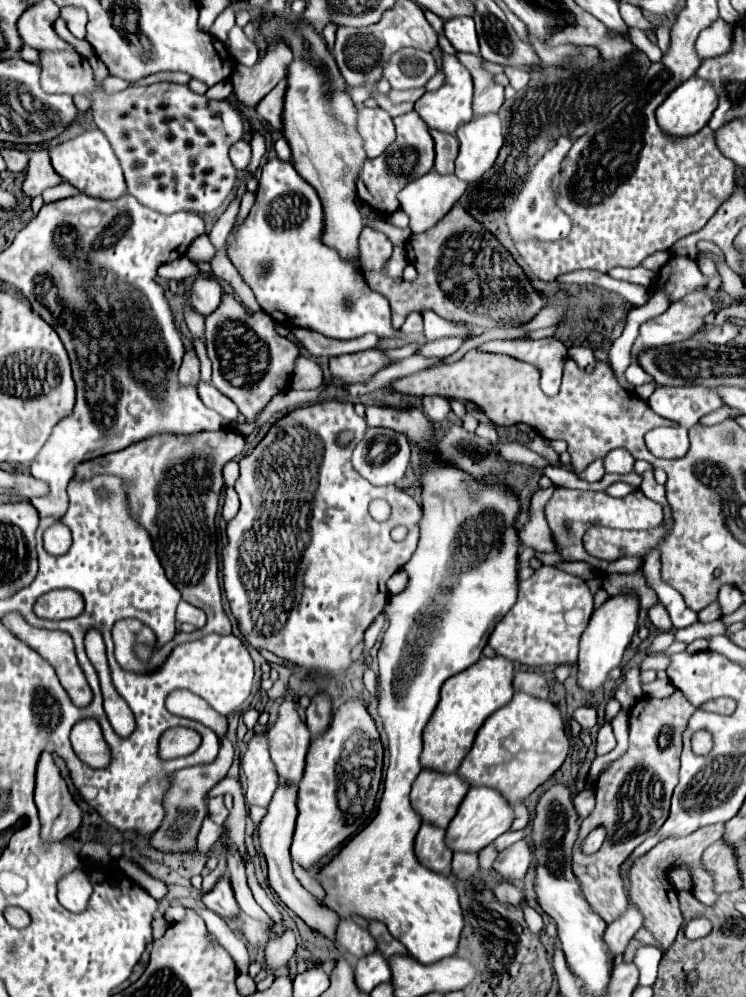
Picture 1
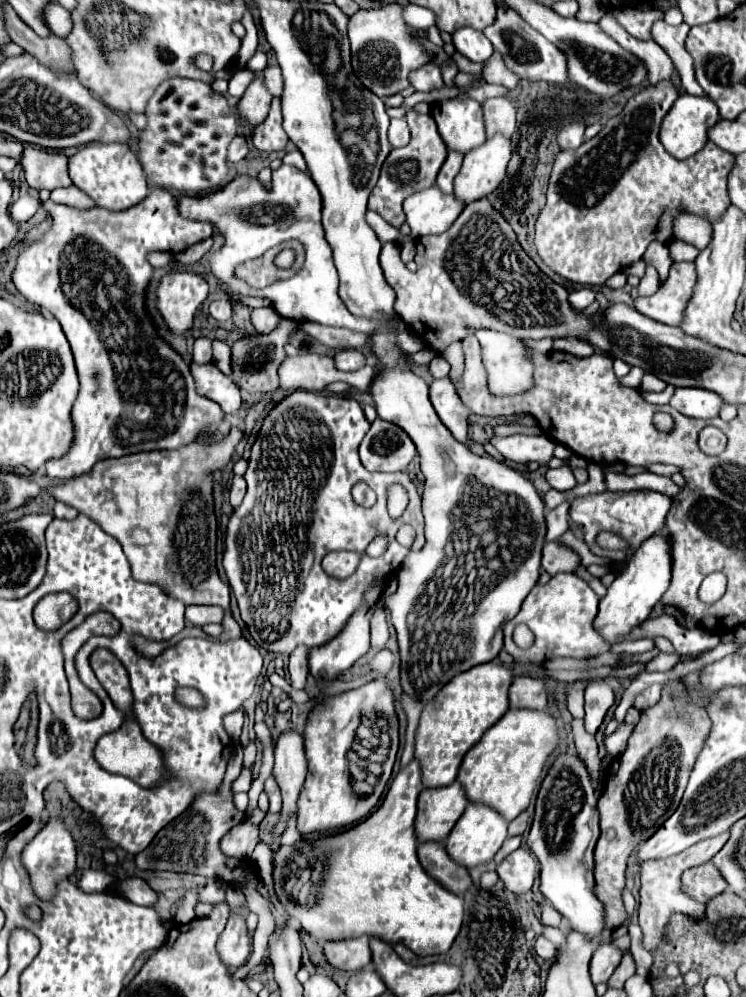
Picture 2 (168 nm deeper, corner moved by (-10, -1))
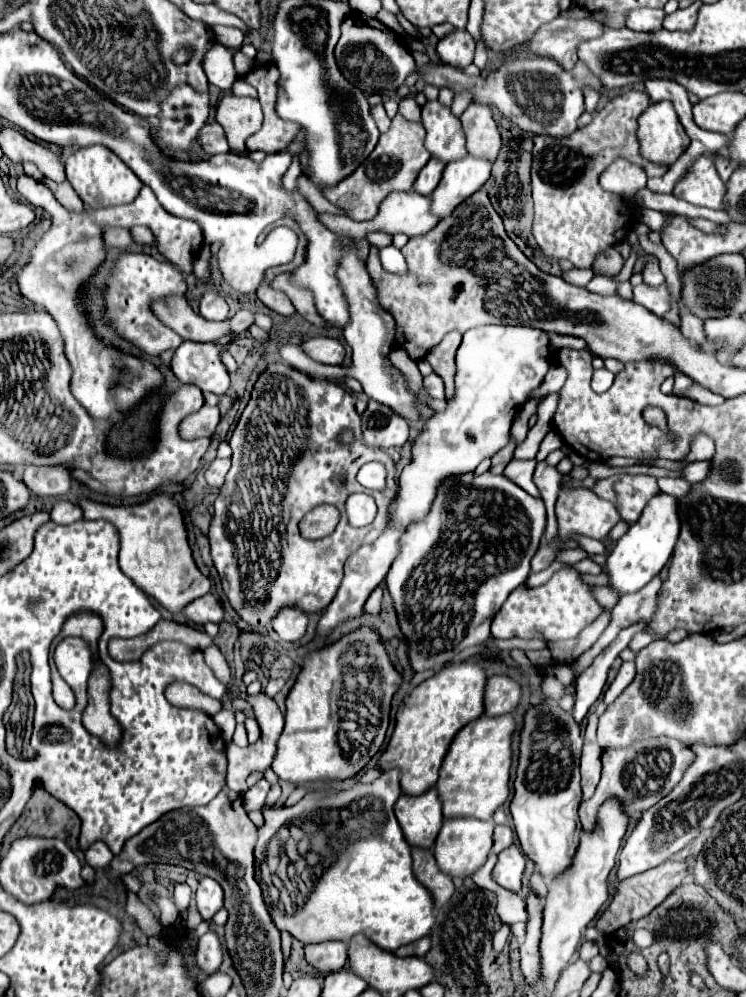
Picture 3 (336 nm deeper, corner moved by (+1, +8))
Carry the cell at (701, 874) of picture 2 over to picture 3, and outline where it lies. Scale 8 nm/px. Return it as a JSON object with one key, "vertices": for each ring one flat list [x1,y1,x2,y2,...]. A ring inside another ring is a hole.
{"vertices":[[666,862,666,864,660,864,644,874,636,874,628,880,622,880,616,884,616,894,614,894,614,900,610,902,610,906,602,912,602,918,598,918,596,922,596,928,602,930,604,934,610,934,610,932,616,932,618,928,624,928,626,924,630,924,632,920,640,920,642,916,646,916,648,912,652,912,652,908,656,908,658,904,662,904,668,894,680,886,680,882,684,882,686,878,690,880,692,876,692,868,686,864,686,862]]}

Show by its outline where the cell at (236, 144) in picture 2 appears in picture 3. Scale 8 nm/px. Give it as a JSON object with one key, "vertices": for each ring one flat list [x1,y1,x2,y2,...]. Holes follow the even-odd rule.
{"vertices":[[218,122,204,124,198,132,198,142,204,148,204,152,208,152,208,154,224,154,230,150,226,136,224,136,224,130,220,128]]}

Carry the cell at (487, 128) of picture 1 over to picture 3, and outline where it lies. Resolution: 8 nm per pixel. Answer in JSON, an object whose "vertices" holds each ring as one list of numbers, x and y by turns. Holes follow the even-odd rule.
{"vertices":[[466,156,464,160,456,160,456,164,448,164,440,184,430,196,432,214,440,220,450,216,458,204,484,186,484,182,490,178,490,168,490,160,478,160,474,156]]}

